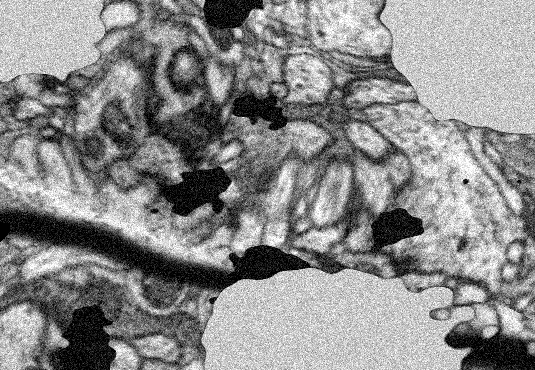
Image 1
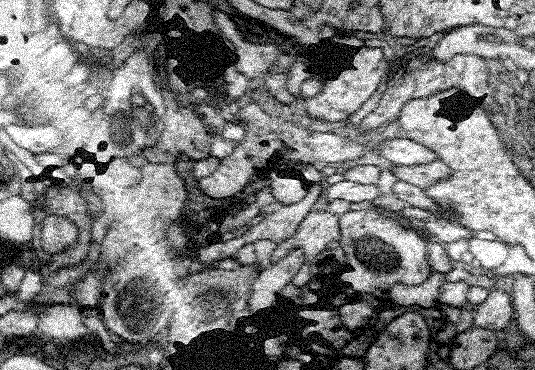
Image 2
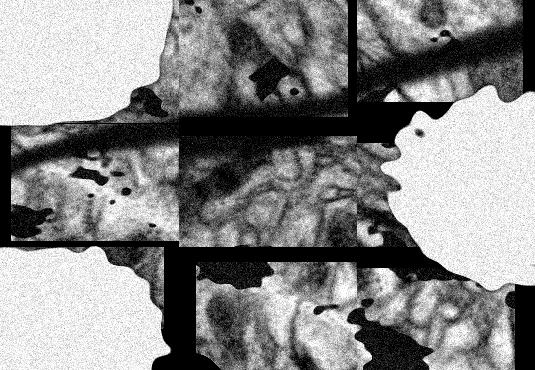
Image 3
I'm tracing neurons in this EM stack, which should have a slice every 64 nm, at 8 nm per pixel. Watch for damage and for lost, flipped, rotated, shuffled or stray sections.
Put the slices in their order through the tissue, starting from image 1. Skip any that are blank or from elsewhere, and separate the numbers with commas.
1, 2, 3

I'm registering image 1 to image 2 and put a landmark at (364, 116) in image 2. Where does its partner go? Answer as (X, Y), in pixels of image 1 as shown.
(331, 107)

